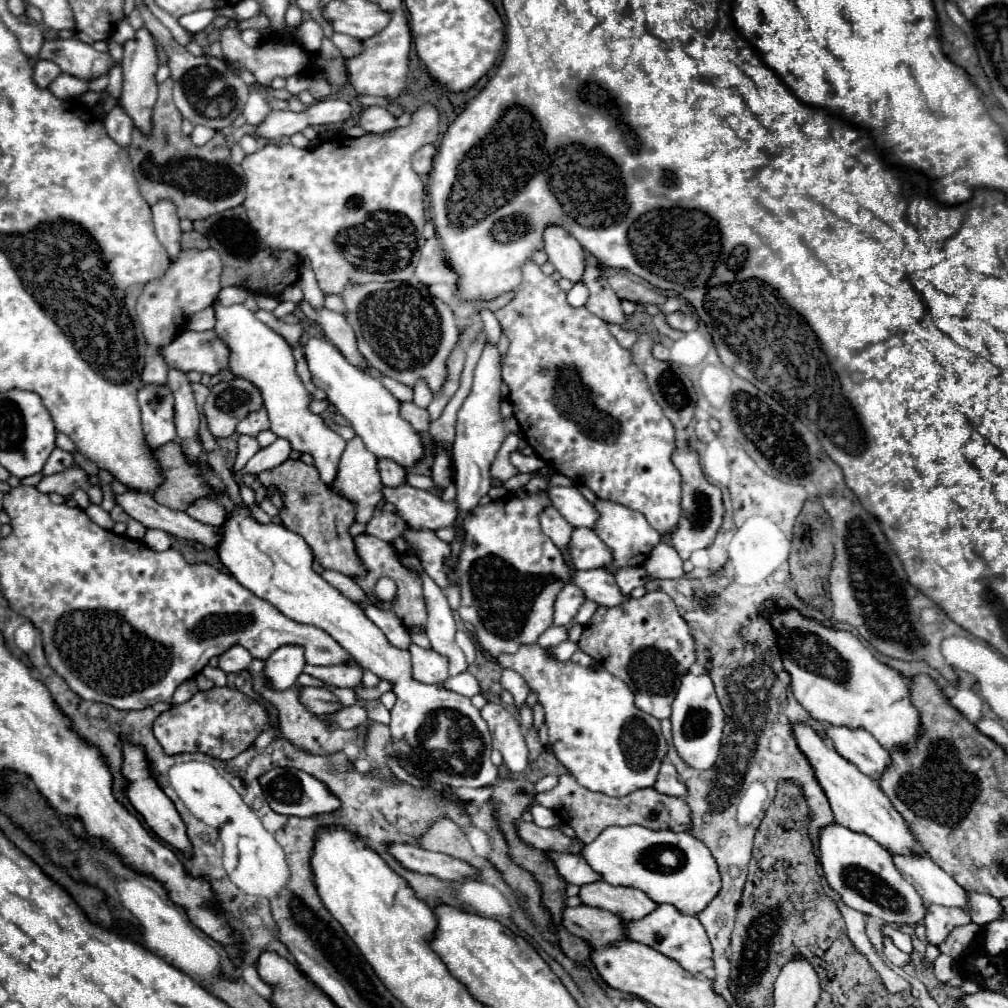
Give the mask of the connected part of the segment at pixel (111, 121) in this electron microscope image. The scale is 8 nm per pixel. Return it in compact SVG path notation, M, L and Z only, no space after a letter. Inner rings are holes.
M115 106L107 118L103 120L107 134L121 146L121 148L129 148L129 138L131 138L131 130L133 130L133 122L131 118L123 112L121 106Z

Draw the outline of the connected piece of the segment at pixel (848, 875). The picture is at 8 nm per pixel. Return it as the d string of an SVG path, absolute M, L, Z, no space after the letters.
M831 824L819 834L819 850L825 878L829 886L841 894L847 906L897 926L923 924L927 914L925 900L895 868L893 856L873 838L853 832L841 824Z

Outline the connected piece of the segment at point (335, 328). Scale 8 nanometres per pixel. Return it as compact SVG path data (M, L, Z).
M301 302L301 310L303 314L317 322L323 332L325 332L325 338L347 358L349 364L357 366L359 370L365 370L369 372L369 366L365 362L365 358L361 358L361 352L357 350L357 338L353 334L353 328L349 326L349 322L345 320L345 316L337 314L337 312L331 312L327 308L323 310L315 310L311 308L307 302Z

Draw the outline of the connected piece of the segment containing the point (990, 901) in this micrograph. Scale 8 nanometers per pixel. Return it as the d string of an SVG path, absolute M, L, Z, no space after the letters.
M971 894L971 898L969 898L969 916L977 926L983 928L991 920L997 920L999 916L1003 916L1003 906L997 898L983 896L983 894Z

